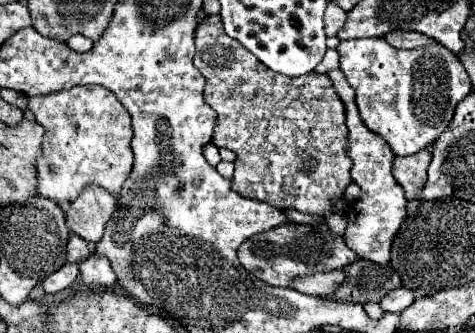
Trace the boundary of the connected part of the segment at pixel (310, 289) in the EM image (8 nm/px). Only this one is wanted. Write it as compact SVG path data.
M332 271L332 273L316 273L310 277L300 277L292 285L292 289L308 295L332 295L342 283L346 281L344 271Z

